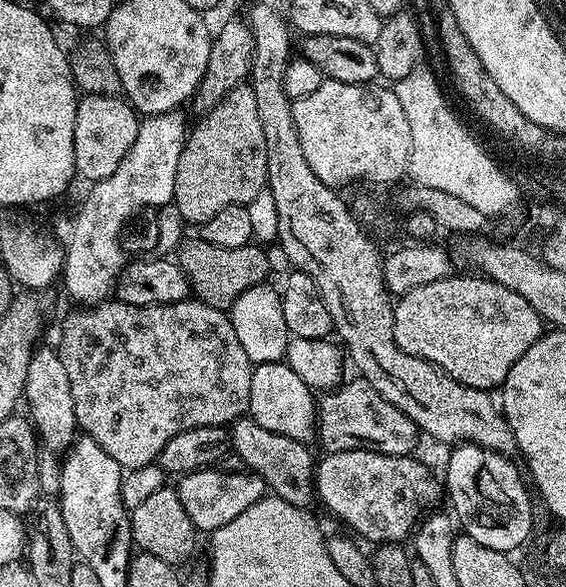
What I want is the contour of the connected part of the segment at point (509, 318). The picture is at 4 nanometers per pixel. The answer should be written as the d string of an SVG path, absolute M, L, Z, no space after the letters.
M449 275L438 279L434 283L426 283L425 285L414 287L409 293L403 294L395 302L392 311L394 343L398 343L398 347L402 347L402 351L406 351L418 359L429 361L430 364L436 365L446 375L458 379L458 383L466 383L466 387L492 391L495 390L495 385L496 388L503 386L506 375L510 375L510 367L514 367L514 363L518 363L518 359L522 359L522 355L526 355L526 351L530 351L530 347L534 347L534 343L546 331L546 322L544 318L538 315L538 311L534 311L534 307L530 307L530 303L526 303L526 299L522 299L522 295L518 295L514 291L510 291L506 287L502 287L498 283L488 280L487 277L483 275L464 275L468 277L456 276Z

